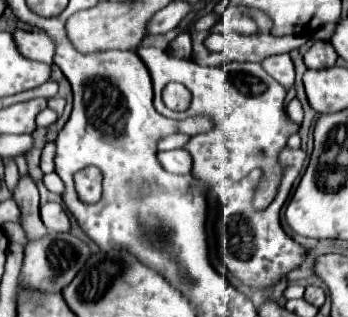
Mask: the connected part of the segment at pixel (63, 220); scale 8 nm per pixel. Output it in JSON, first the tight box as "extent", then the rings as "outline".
{"extent":[40,203,70,233],"outline":[[[46,203],[40,209],[40,217],[42,223],[48,227],[48,231],[56,231],[56,233],[70,231],[70,219],[60,203]]]}

